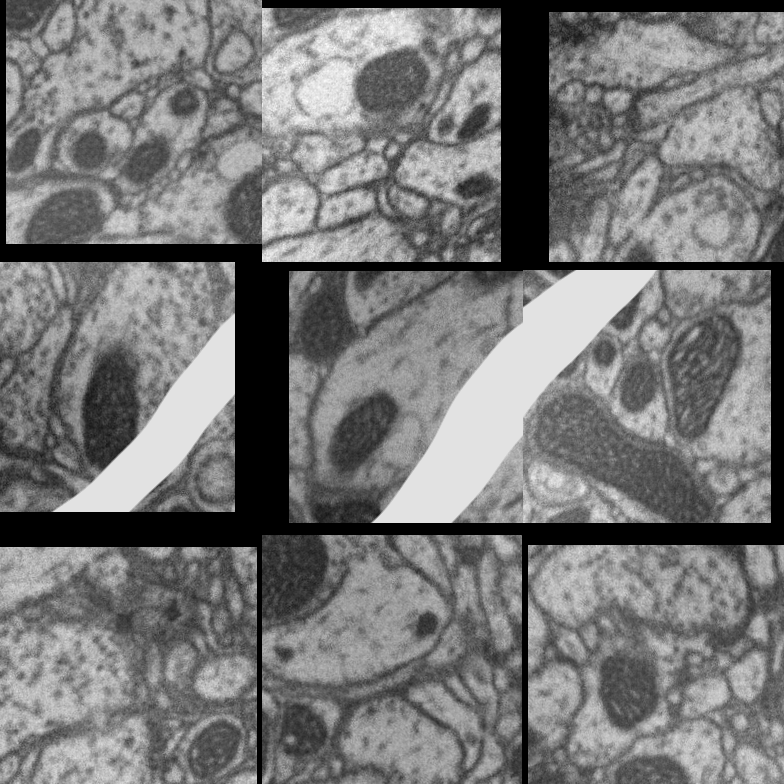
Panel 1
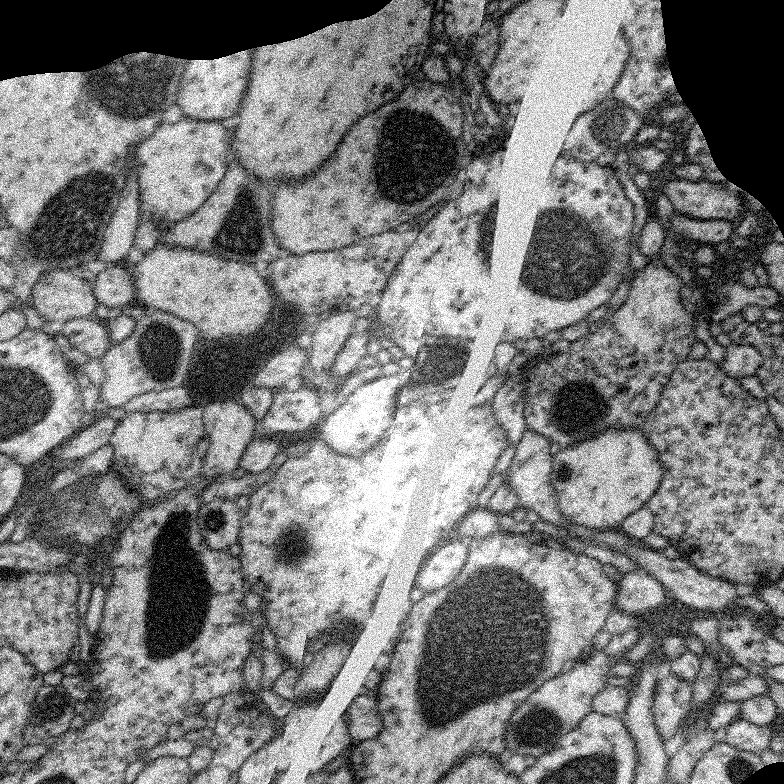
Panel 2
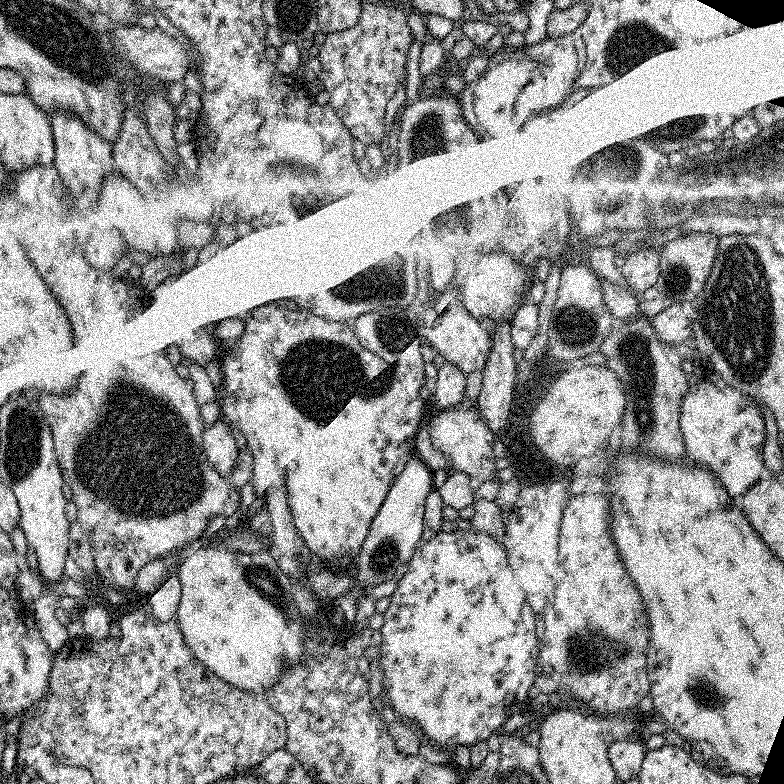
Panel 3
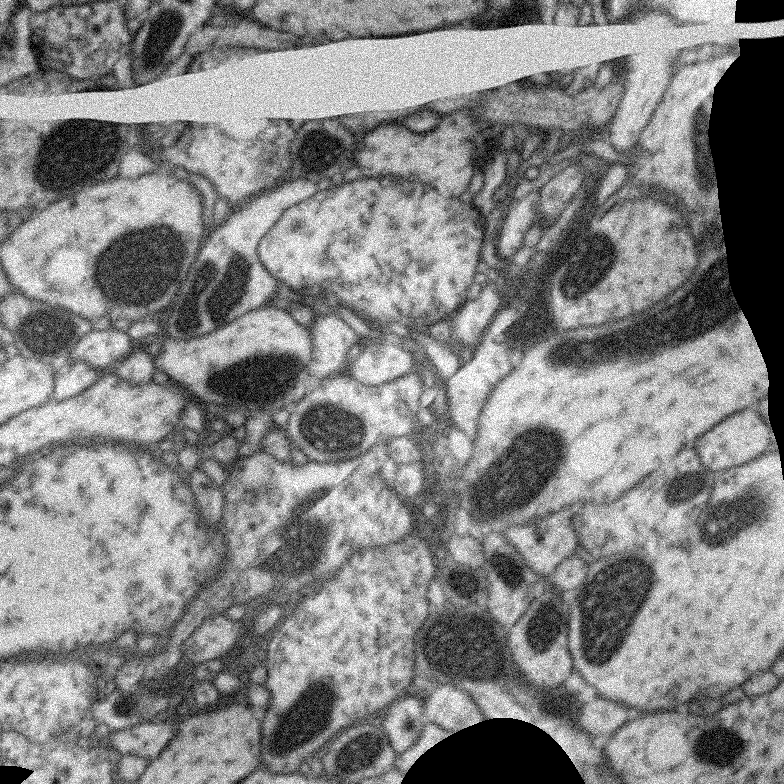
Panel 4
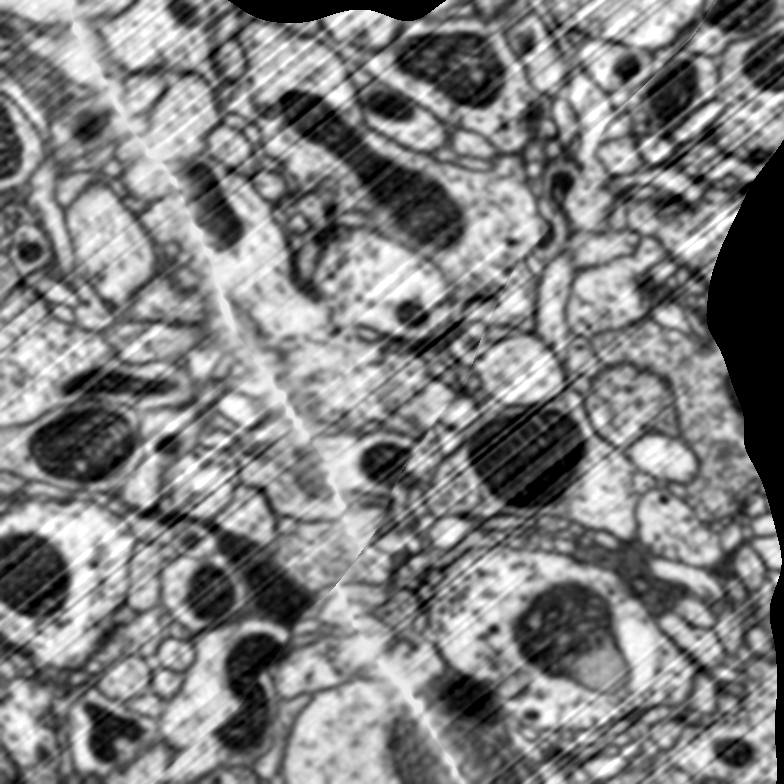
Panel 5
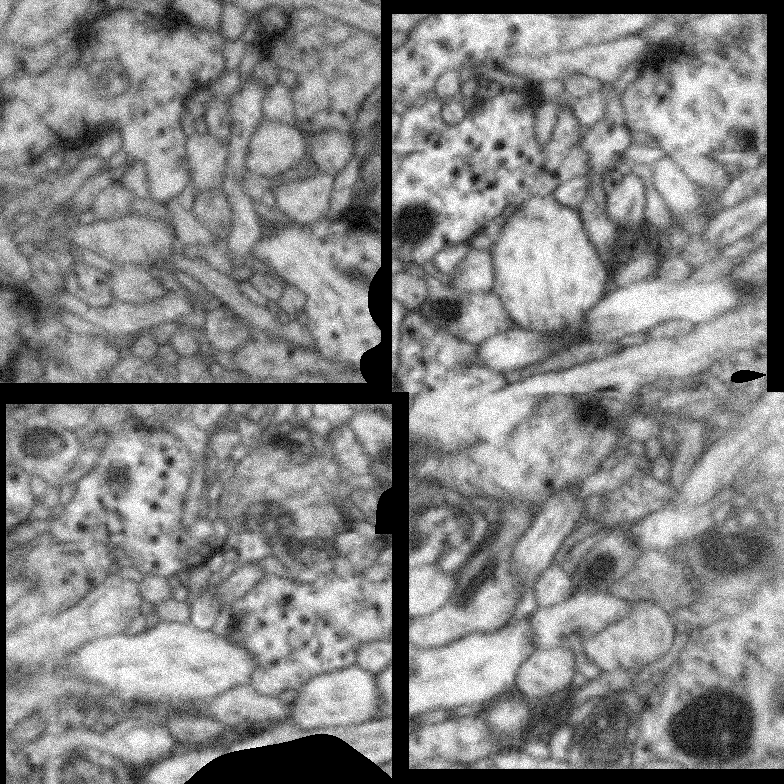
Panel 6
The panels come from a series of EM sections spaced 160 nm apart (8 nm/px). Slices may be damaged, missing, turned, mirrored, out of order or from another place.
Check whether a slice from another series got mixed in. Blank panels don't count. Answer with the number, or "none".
6

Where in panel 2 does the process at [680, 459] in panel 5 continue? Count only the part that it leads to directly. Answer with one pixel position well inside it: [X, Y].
[743, 360]

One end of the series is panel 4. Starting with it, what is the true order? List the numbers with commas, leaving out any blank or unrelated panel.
4, 1, 3, 2, 5

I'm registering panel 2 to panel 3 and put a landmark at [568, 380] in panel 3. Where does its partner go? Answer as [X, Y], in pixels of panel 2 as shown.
[204, 337]

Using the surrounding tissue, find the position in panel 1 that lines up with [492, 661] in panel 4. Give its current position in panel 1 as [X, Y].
[589, 442]

